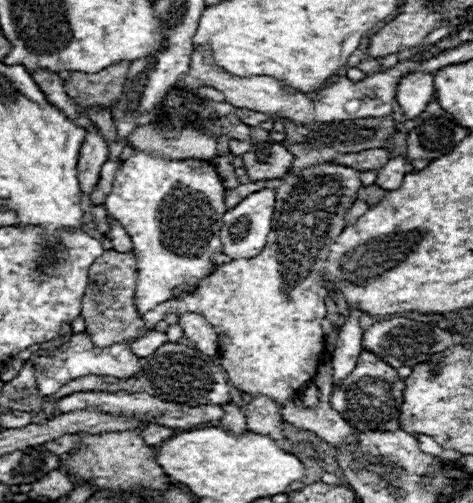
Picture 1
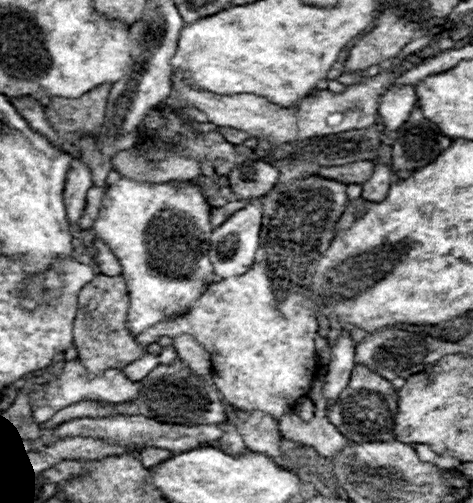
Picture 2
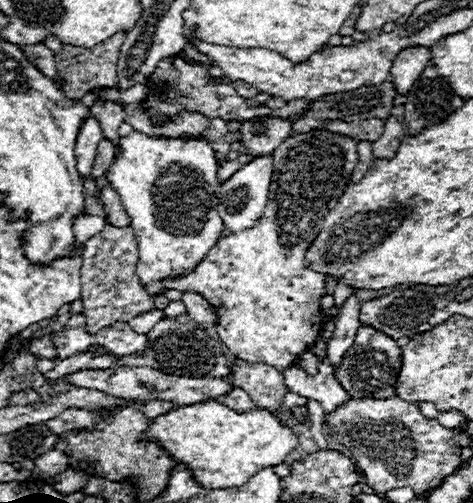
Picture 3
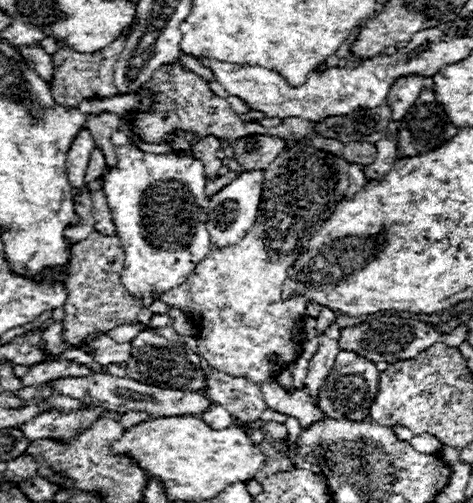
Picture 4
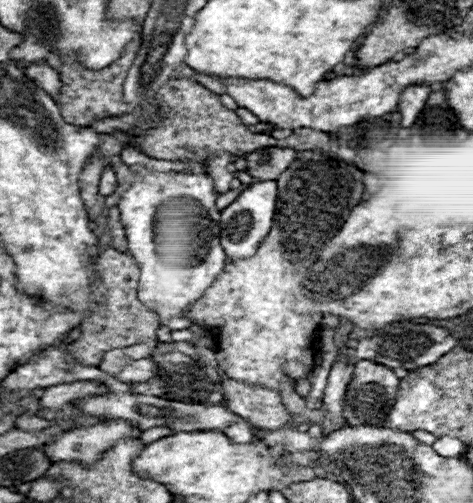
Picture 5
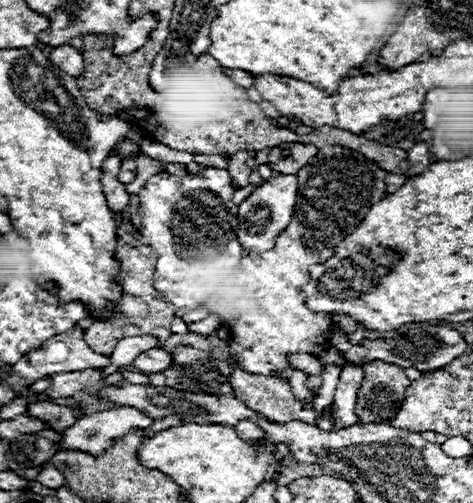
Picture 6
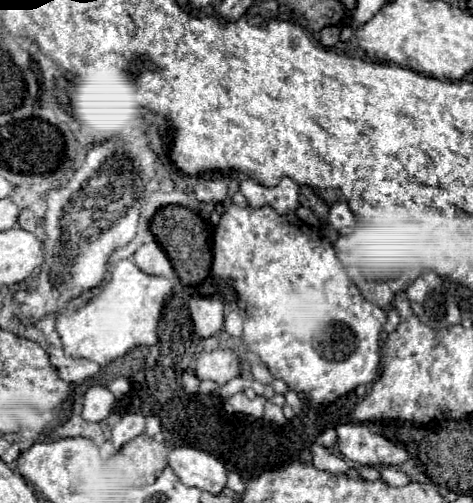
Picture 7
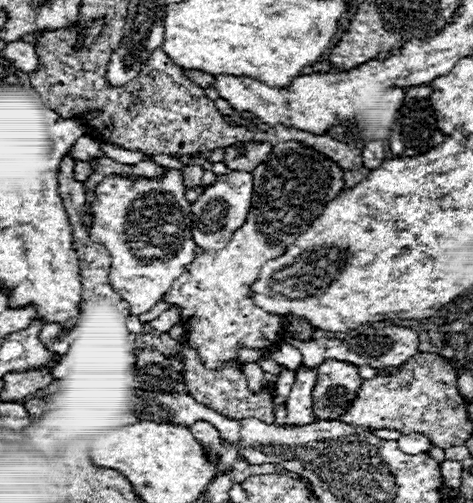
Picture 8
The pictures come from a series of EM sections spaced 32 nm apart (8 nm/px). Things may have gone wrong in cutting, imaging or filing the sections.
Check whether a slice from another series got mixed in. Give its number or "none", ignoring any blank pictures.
7

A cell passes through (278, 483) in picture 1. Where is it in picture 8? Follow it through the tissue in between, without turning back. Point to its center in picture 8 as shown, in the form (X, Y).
(166, 465)

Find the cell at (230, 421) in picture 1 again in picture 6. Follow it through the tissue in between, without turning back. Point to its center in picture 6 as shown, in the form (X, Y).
(248, 430)

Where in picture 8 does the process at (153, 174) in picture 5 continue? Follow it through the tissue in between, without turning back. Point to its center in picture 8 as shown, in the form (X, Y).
(145, 225)

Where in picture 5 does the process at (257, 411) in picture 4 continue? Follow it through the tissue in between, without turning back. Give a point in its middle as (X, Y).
(260, 406)

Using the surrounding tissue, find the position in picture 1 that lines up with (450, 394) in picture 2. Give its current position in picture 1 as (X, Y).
(455, 386)

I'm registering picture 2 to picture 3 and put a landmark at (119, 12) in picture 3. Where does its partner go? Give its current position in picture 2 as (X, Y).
(105, 61)

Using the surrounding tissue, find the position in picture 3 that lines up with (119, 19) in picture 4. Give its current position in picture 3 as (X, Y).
(119, 11)

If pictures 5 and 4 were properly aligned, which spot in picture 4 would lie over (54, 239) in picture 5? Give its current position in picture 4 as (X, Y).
(40, 219)

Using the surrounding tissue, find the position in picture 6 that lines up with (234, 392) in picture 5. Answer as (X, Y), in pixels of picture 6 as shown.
(245, 385)

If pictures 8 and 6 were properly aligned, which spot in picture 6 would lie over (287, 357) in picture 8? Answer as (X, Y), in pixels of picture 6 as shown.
(332, 359)

